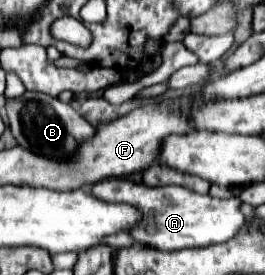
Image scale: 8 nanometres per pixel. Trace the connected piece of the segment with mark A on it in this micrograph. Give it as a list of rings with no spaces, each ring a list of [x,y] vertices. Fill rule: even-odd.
[[[105,179],[97,185],[89,187],[89,193],[93,197],[101,197],[101,201],[113,201],[113,203],[127,203],[135,209],[141,209],[145,213],[145,225],[141,229],[133,229],[129,233],[137,243],[159,247],[161,251],[179,251],[189,247],[209,247],[215,243],[229,241],[243,225],[245,217],[239,211],[241,201],[231,199],[213,199],[209,195],[199,195],[195,191],[189,191],[185,187],[145,187],[137,185],[133,181],[125,179]],[[153,223],[153,233],[151,233]]]

